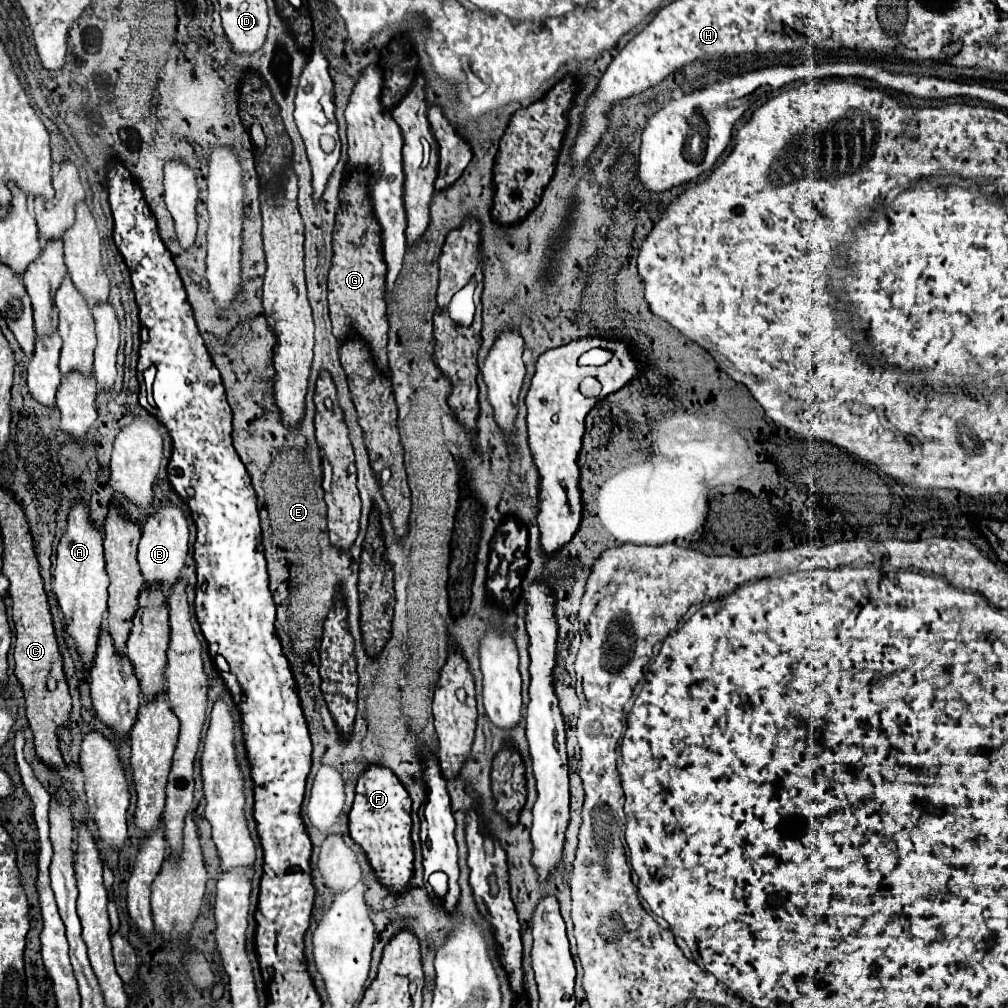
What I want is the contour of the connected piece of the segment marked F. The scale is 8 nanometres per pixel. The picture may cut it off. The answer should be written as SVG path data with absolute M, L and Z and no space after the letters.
M367 767L355 787L355 801L349 811L351 837L363 847L379 881L393 893L403 893L413 877L411 843L411 799L397 775L387 767Z

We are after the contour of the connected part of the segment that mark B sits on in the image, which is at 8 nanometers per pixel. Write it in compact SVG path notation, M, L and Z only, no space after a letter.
M165 503L151 513L141 529L141 541L139 541L139 567L147 583L161 583L165 591L171 589L171 585L177 581L185 567L185 557L187 557L187 539L189 539L189 529L187 529L187 517L179 505Z

